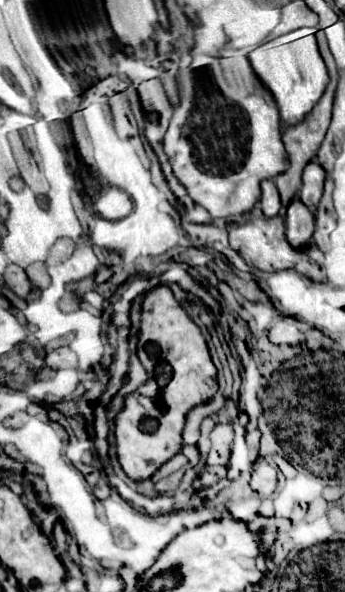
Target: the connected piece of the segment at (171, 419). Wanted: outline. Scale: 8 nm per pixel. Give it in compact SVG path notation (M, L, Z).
M168 285L152 287L142 301L142 321L140 321L140 343L164 343L164 359L172 365L172 379L160 387L154 379L150 379L136 393L146 393L164 403L164 411L154 411L150 415L144 413L144 407L138 405L136 393L124 399L124 411L116 415L114 435L118 447L118 459L122 469L132 479L148 479L162 463L166 463L172 455L180 451L182 445L182 427L184 415L200 403L206 403L216 391L216 367L210 359L206 339L200 327L188 317L182 305L174 299Z

